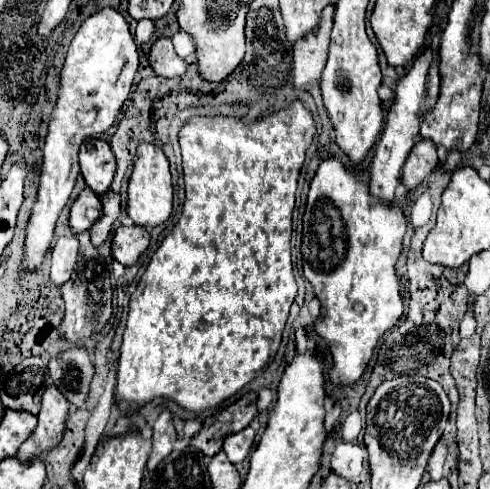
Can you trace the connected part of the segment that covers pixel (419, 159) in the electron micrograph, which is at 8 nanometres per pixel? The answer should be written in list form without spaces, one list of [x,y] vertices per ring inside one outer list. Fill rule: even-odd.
[[[420,139],[410,151],[402,169],[402,181],[406,183],[406,189],[410,191],[416,189],[436,165],[438,165],[436,145],[430,139]]]

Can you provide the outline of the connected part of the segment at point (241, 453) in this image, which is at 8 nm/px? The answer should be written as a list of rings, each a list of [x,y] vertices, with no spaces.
[[[246,427],[234,435],[228,435],[228,439],[224,439],[224,451],[232,463],[240,463],[250,455],[254,445],[254,435],[256,435],[254,429]]]

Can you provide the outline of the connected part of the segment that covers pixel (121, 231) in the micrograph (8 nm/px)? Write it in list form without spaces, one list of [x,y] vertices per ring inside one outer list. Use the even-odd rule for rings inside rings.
[[[120,225],[112,237],[112,257],[122,265],[134,265],[150,243],[150,233],[140,225]]]

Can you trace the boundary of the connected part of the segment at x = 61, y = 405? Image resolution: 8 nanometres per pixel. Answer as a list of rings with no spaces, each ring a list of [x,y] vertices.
[[[48,385],[42,397],[42,409],[38,413],[38,425],[32,435],[20,445],[18,459],[30,461],[42,455],[42,451],[52,449],[64,433],[66,413],[68,413],[68,399],[56,385]]]

